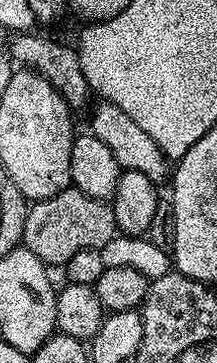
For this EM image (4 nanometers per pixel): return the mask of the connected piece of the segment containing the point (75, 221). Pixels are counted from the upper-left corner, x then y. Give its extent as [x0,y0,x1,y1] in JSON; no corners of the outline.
[23,186,118,266]

